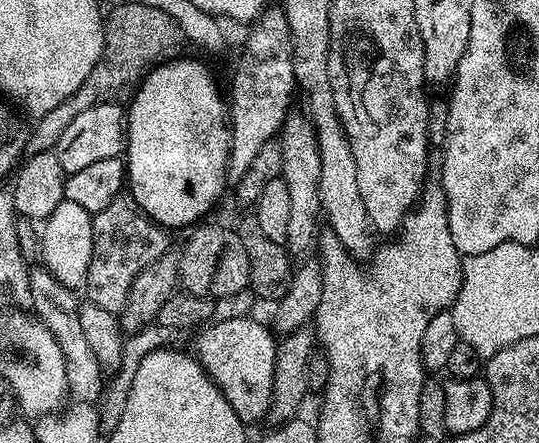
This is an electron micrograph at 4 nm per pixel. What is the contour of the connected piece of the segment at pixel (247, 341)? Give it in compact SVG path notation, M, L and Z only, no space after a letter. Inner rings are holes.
M248 315L226 319L224 322L211 323L200 328L194 334L196 337L193 350L195 360L225 395L229 407L237 411L247 427L270 414L277 344L276 334L253 318L254 316Z

